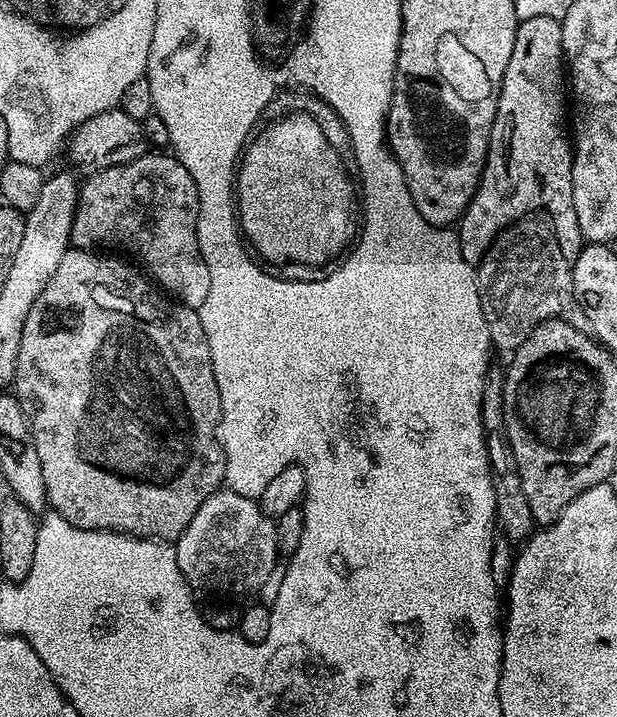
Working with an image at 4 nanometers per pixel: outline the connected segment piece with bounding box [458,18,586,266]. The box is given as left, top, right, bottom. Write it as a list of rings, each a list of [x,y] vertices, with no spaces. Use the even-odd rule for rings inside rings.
[[[526,18],[516,25],[514,50],[510,50],[510,66],[506,66],[504,81],[500,87],[498,110],[494,114],[494,126],[490,130],[488,157],[484,173],[476,187],[474,198],[466,206],[458,221],[458,235],[462,258],[473,266],[480,263],[486,250],[500,233],[517,220],[529,214],[544,213],[555,223],[562,254],[571,262],[578,258],[586,243],[578,226],[578,210],[574,210],[572,189],[573,141],[570,128],[564,125],[564,100],[566,104],[566,61],[562,50],[560,21],[554,18]]]

